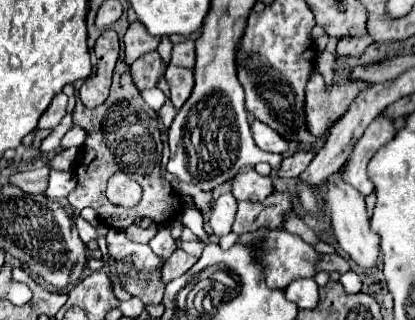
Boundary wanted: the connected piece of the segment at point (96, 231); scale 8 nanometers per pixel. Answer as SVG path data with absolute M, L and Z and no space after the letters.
M76 217L74 223L76 223L76 229L78 229L80 239L82 239L84 243L88 243L90 239L98 239L100 235L106 235L106 233L108 233L108 227L106 227L104 223L102 223L100 227L92 227L92 225L86 223L82 217Z

